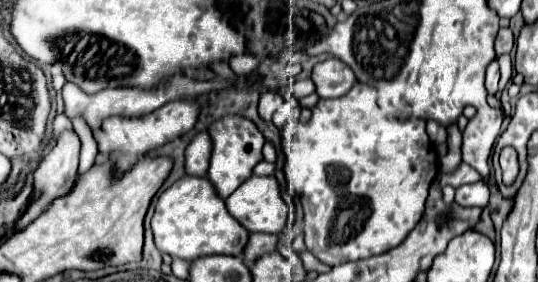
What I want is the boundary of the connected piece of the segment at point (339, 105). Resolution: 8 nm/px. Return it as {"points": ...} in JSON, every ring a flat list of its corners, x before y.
{"points":[[356,83,340,99,320,99,306,125,292,121,282,129,286,151,286,177,300,195,304,209,304,243,326,265,382,255,400,245,420,221,428,189,438,173,438,157,430,149,426,121,388,119,376,103,376,91]]}

